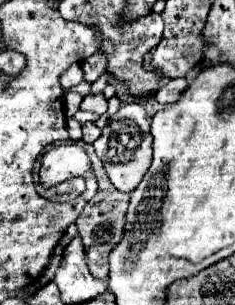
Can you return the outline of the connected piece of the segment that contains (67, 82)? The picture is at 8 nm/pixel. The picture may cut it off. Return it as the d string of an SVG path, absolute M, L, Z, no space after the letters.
M72 64L72 68L66 68L66 72L60 76L60 84L62 88L68 92L70 88L74 88L78 82L82 82L84 74L82 74L82 68L80 64Z

